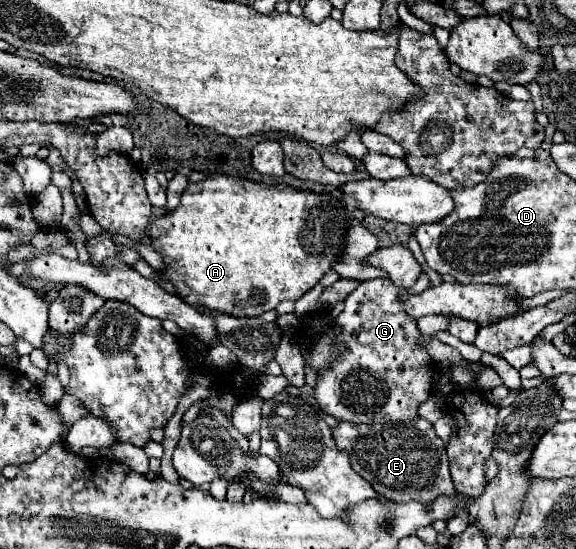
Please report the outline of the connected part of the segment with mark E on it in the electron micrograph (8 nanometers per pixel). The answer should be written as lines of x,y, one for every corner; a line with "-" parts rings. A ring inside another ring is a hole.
378,421
378,423
336,423
332,437
338,449
346,451
352,467
374,487
376,493
394,501
418,501
430,509
430,501
440,495
456,493
448,471
444,441
434,433
430,421

